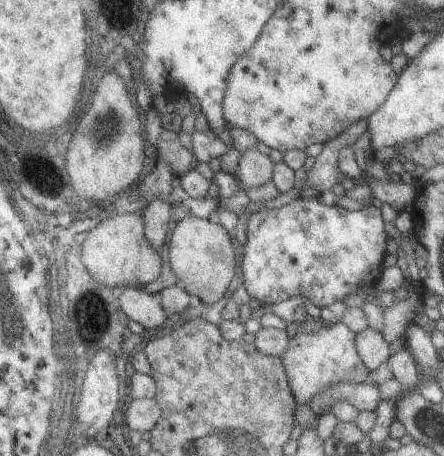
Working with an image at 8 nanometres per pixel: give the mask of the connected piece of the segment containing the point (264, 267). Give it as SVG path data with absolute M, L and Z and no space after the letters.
M291 199L291 202L277 209L259 210L247 219L245 246L241 256L240 268L242 285L250 298L272 305L299 295L309 299L316 311L335 301L347 297L357 286L373 290L380 274L382 261L386 255L385 228L380 209L368 205L357 211L349 211L337 205L327 206L317 199Z

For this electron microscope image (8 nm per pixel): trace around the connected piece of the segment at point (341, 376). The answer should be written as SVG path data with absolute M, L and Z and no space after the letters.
M341 322L310 331L297 328L279 357L295 406L307 405L312 396L330 384L364 383L369 374L355 350L354 334Z

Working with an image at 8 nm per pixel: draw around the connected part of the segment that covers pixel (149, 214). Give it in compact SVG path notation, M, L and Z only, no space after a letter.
M152 199L140 215L145 240L156 251L164 251L170 229L170 206L163 199Z

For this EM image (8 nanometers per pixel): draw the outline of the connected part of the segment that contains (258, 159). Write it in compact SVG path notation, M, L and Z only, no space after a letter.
M255 148L249 149L240 154L234 176L243 187L256 187L271 178L273 165L267 155Z

